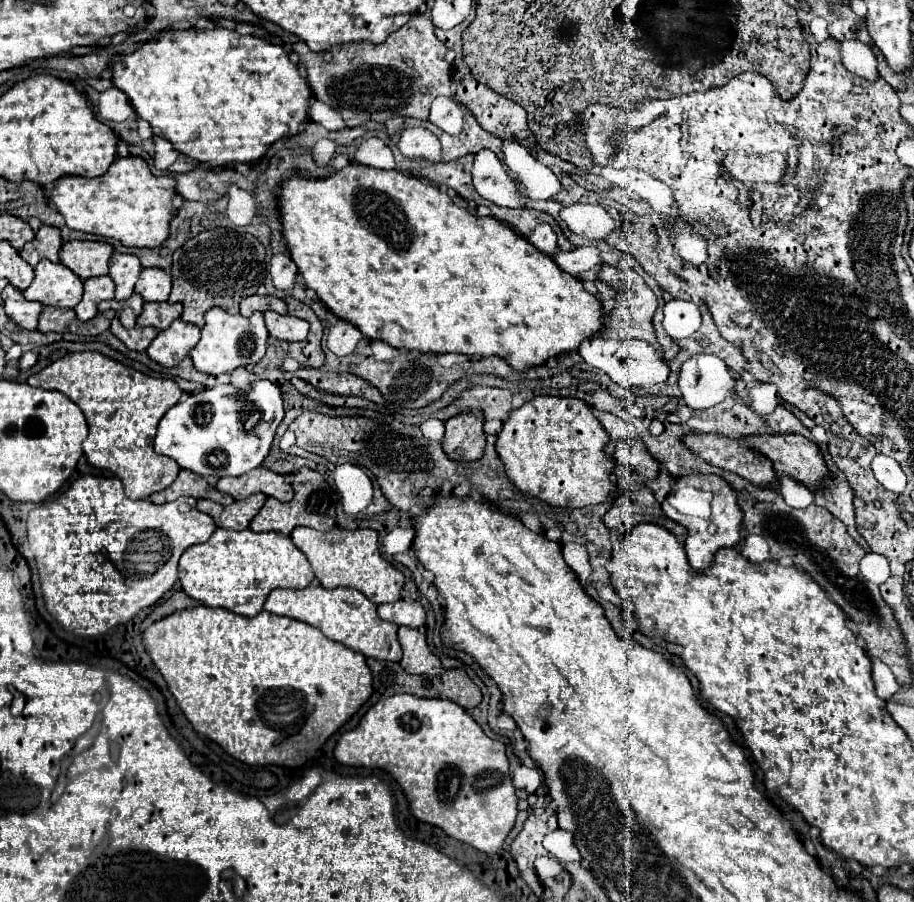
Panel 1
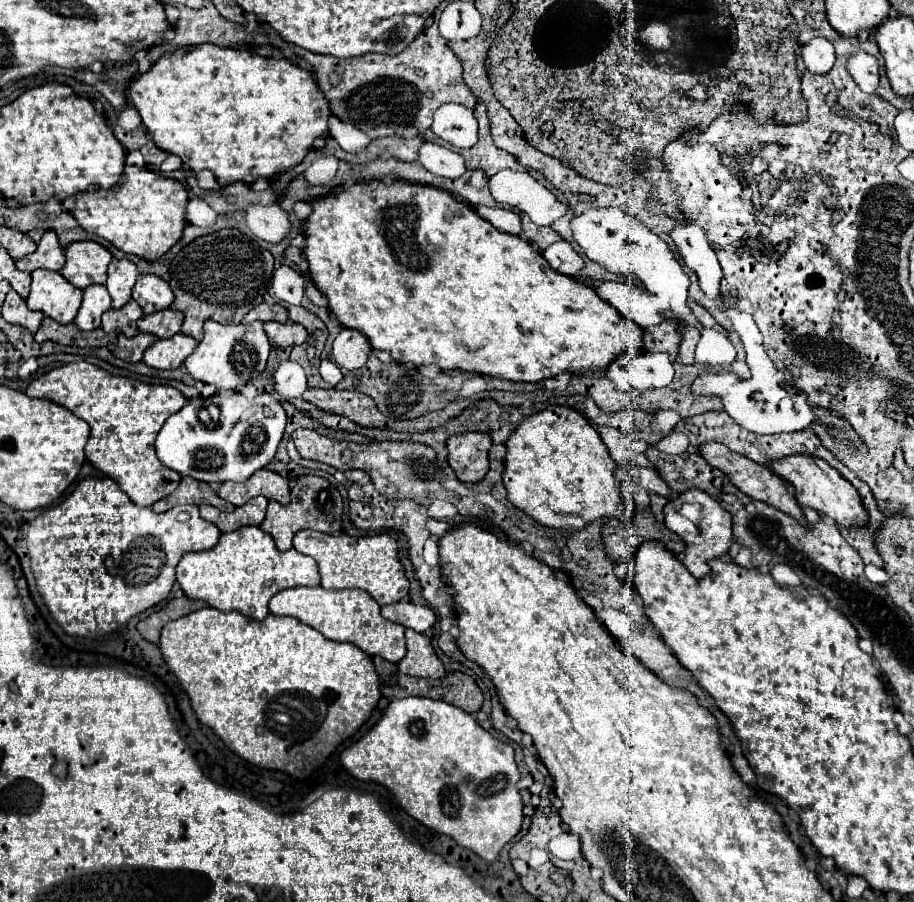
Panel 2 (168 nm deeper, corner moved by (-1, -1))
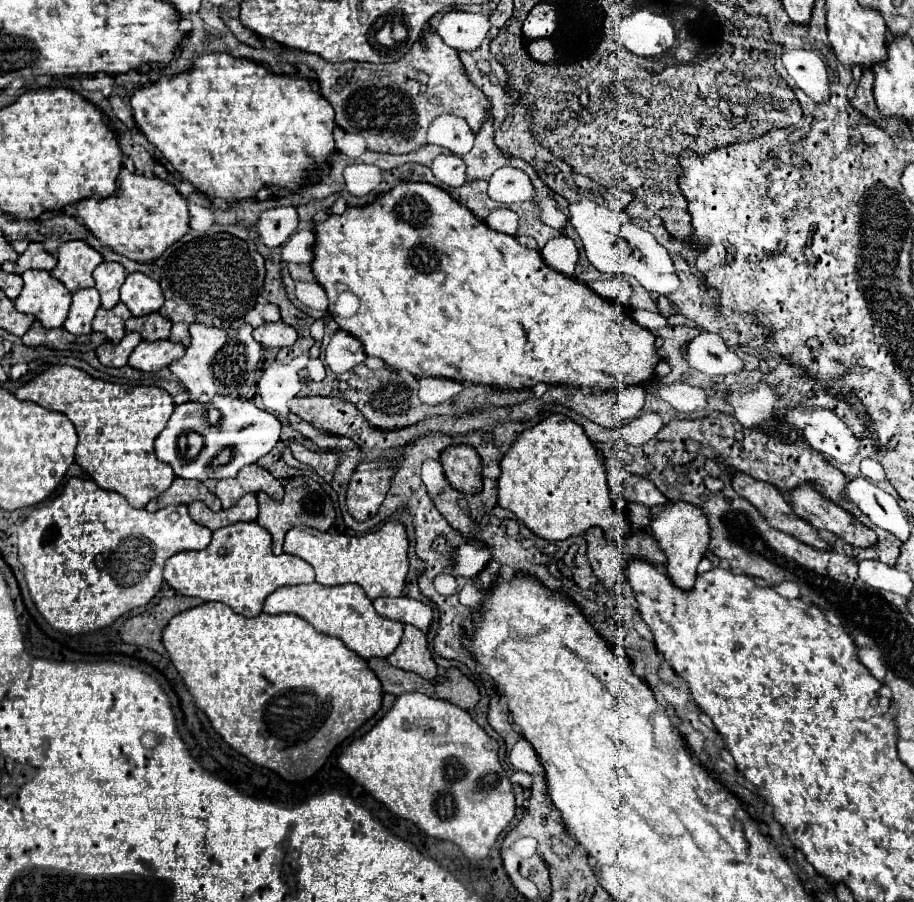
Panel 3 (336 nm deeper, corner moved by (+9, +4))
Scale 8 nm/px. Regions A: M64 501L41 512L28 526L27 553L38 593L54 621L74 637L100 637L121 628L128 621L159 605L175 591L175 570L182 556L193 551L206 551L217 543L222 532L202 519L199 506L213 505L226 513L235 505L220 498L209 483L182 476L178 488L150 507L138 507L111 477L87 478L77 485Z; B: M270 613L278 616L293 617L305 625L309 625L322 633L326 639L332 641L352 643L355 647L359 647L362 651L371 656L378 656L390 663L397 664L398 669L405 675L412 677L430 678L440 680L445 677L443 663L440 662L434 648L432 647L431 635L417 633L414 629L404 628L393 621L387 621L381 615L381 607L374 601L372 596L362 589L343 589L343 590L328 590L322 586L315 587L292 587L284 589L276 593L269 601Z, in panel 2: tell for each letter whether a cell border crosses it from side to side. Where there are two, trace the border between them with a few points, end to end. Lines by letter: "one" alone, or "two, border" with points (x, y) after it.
A: two, border (151, 505), (151, 508), (157, 512), (163, 512), (177, 504), (192, 503), (199, 505)
B: two, border (405, 628), (404, 642), (406, 652), (398, 663)

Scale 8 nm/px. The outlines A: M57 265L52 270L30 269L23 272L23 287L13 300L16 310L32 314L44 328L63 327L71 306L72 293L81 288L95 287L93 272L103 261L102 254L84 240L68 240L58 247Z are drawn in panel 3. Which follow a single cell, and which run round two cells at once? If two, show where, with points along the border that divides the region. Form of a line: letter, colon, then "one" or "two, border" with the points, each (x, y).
A: two, border (49, 270), (49, 273), (59, 279), (71, 293)

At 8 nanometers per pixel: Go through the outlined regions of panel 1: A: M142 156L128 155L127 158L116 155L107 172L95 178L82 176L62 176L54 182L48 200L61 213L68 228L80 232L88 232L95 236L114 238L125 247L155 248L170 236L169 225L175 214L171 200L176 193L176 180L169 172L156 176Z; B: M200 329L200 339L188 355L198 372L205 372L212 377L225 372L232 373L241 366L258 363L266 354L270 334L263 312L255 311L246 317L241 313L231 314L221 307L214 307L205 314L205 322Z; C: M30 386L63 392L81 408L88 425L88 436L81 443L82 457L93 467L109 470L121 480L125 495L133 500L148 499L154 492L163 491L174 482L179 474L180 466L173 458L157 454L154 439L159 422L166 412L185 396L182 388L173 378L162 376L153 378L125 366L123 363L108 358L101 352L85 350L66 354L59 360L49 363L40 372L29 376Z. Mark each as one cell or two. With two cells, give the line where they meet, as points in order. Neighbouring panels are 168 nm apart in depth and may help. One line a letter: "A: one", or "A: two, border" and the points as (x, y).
A: one
B: one
C: one

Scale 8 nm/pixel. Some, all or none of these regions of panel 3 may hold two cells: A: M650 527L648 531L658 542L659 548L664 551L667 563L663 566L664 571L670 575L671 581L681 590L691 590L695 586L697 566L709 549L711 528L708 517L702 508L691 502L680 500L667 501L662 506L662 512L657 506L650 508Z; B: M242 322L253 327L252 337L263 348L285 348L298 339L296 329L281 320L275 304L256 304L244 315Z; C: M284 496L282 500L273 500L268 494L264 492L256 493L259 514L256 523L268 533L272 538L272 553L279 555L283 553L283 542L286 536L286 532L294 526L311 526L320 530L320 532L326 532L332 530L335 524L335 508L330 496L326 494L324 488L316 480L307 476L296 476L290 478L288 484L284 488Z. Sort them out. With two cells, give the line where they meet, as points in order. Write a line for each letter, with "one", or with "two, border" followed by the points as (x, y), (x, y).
A: one
B: two, border (280, 319), (265, 321), (253, 328)
C: one

